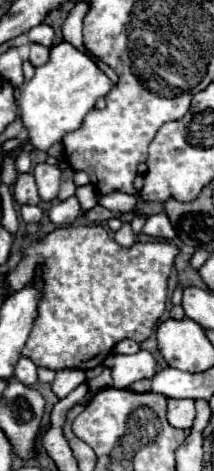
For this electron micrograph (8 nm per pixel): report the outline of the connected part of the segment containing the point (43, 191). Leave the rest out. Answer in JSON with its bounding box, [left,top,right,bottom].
[32,163,60,201]

